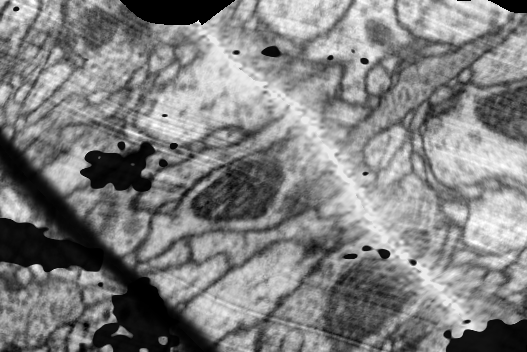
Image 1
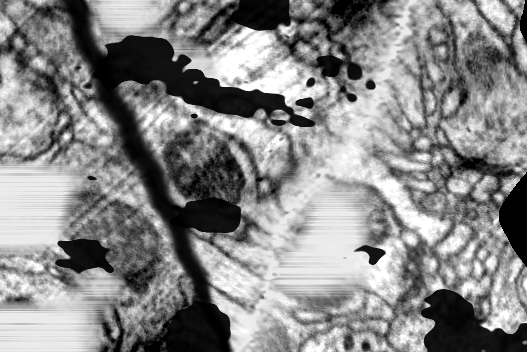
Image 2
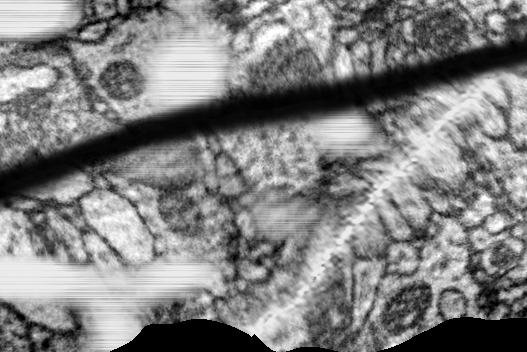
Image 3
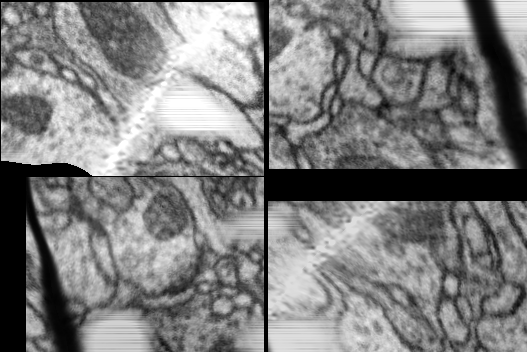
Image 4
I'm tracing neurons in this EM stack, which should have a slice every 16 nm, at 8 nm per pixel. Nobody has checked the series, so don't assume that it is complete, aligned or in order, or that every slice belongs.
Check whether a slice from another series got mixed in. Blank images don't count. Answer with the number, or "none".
3

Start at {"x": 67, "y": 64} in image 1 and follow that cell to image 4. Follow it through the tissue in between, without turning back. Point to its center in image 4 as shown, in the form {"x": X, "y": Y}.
{"x": 455, "y": 331}

